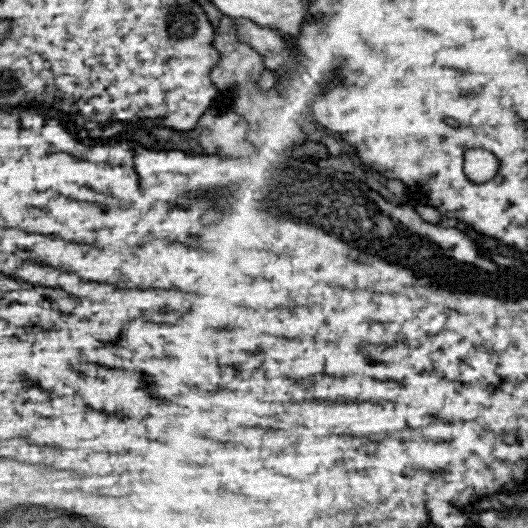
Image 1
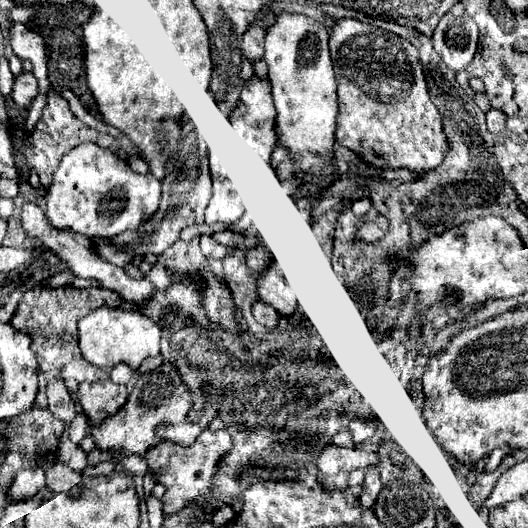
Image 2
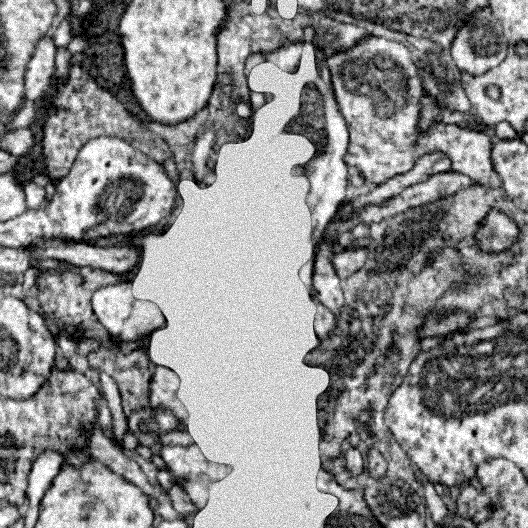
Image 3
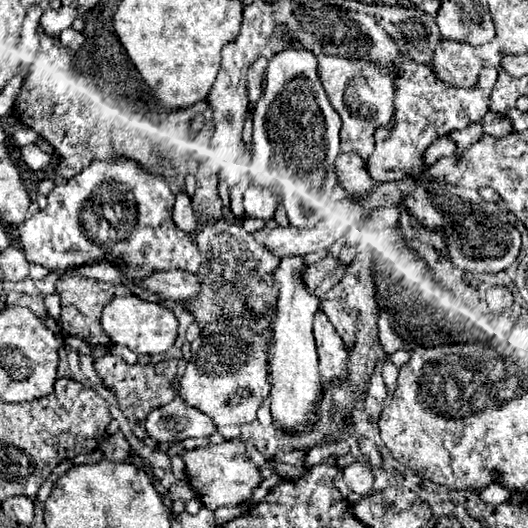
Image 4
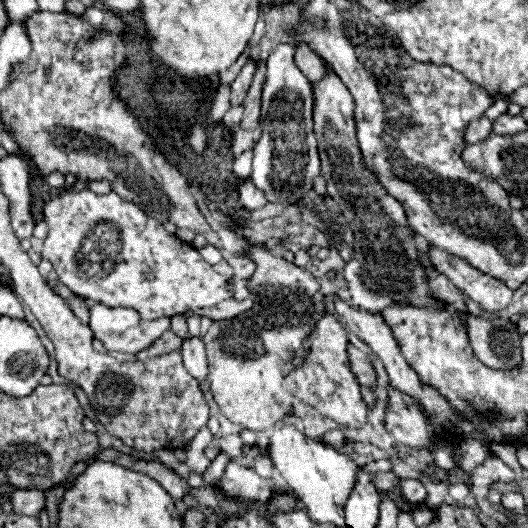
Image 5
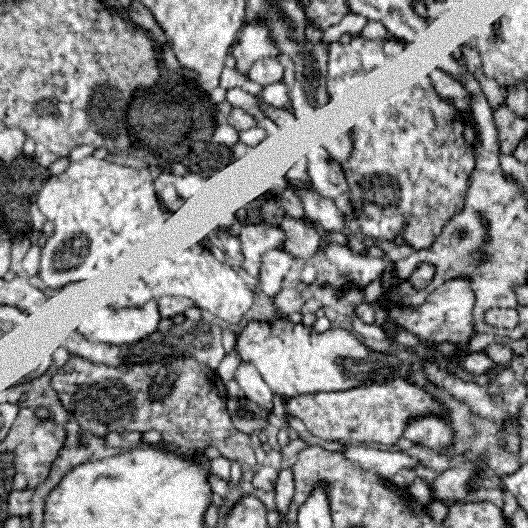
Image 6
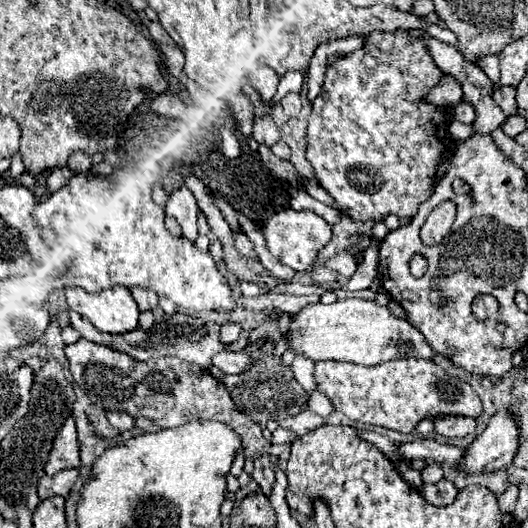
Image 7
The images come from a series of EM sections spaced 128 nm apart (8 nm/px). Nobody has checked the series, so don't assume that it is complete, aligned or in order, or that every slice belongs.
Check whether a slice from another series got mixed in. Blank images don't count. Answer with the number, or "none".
1

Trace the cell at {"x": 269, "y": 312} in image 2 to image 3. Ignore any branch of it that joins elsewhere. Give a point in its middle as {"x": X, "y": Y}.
{"x": 323, "y": 320}

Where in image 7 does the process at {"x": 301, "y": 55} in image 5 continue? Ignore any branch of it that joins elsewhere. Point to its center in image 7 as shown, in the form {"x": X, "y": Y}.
{"x": 262, "y": 78}

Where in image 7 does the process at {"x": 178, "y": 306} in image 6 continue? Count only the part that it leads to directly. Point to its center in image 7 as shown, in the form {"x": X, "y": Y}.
{"x": 145, "y": 300}

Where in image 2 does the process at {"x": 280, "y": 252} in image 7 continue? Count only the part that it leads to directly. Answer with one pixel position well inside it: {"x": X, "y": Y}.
{"x": 253, "y": 139}

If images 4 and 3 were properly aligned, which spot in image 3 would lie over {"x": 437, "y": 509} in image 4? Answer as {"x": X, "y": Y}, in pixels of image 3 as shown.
{"x": 436, "y": 508}

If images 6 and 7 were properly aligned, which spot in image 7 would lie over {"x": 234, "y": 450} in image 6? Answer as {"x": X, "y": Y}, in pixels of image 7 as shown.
{"x": 235, "y": 436}

